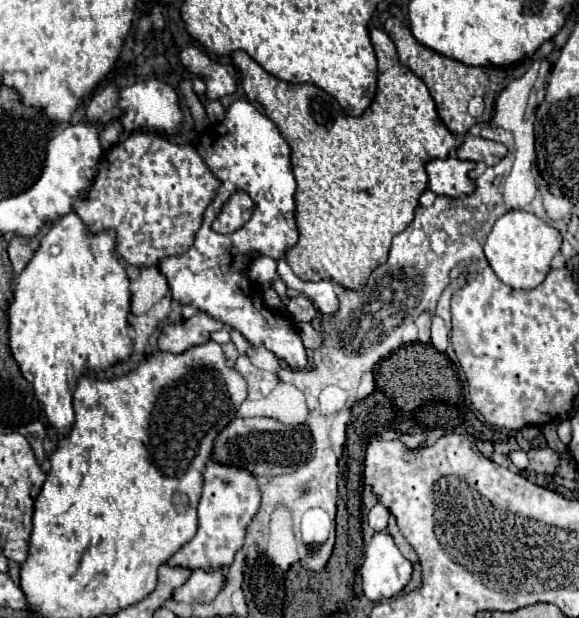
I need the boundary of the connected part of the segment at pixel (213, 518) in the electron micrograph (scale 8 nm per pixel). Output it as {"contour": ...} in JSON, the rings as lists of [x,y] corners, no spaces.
{"contour":[[[209,460],[203,478],[205,486],[199,502],[199,530],[193,540],[189,540],[175,556],[171,556],[171,566],[185,566],[193,570],[229,566],[245,544],[249,522],[259,512],[261,490],[257,478],[253,478],[249,470],[237,470],[237,466],[217,466],[217,462]]]}

